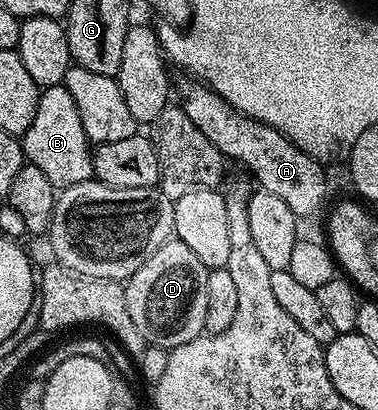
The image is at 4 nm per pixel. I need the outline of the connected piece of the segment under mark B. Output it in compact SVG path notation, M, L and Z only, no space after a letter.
M48 86L40 93L33 124L22 134L21 145L26 161L41 168L49 184L56 188L92 181L93 146L87 141L85 128L81 128L81 112L77 112L77 104L73 104L73 96L69 96L66 86Z

